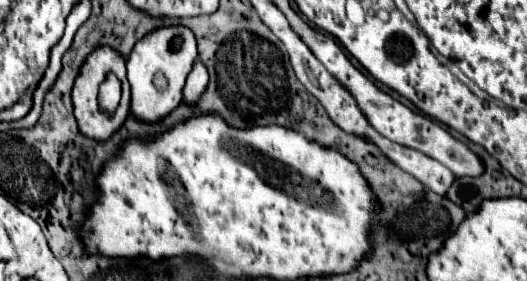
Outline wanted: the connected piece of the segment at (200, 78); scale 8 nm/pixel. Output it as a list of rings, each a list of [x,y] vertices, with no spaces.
[[[197,61],[195,67],[193,67],[193,71],[189,73],[187,85],[185,85],[185,89],[183,89],[183,99],[185,99],[185,103],[187,103],[189,107],[195,107],[195,105],[199,103],[199,97],[201,97],[201,93],[205,91],[207,81],[209,81],[207,69],[203,67],[201,61]]]

